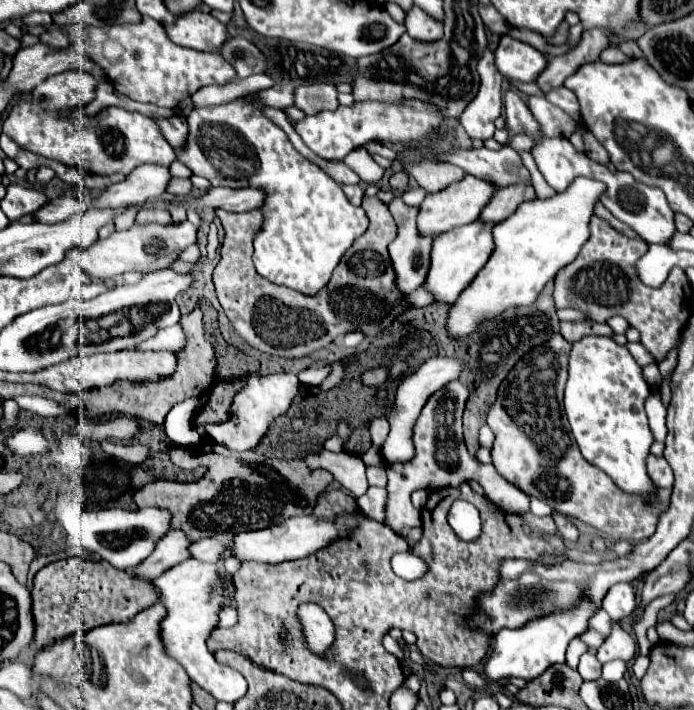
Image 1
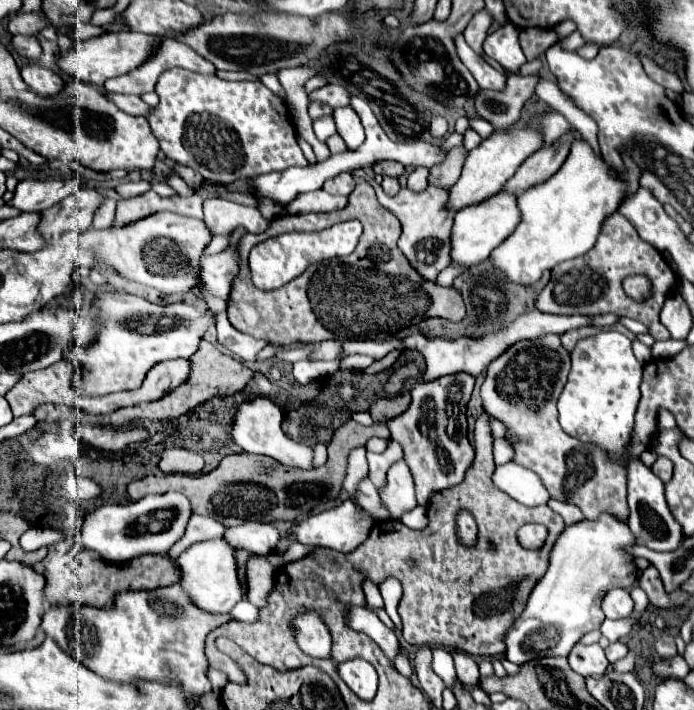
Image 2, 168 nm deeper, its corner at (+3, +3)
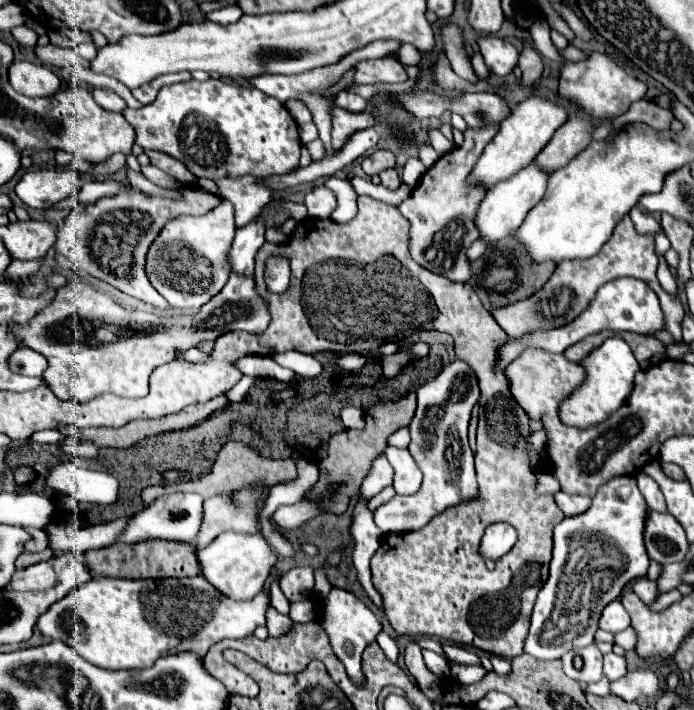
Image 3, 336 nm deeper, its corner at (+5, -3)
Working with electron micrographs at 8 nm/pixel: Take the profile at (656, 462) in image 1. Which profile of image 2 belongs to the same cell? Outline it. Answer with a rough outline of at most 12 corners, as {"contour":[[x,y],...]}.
{"contour":[[664,456],[652,464],[652,472],[668,482],[672,478],[672,462]]}

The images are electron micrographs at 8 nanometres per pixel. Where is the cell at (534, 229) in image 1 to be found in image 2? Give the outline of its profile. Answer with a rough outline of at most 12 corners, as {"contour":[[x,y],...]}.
{"contour":[[588,142],[518,196],[520,224],[490,254],[512,284],[586,254],[638,188]]}

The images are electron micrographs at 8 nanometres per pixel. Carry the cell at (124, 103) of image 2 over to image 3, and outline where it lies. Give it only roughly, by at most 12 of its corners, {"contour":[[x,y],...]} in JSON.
{"contour":[[92,88],[92,98],[110,112],[122,112],[124,100],[108,88]]}

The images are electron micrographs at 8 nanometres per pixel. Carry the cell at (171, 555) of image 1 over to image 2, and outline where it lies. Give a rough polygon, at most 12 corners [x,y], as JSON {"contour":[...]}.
{"contour":[[192,514],[184,538],[166,554],[174,560],[194,542],[224,532],[212,516]]}

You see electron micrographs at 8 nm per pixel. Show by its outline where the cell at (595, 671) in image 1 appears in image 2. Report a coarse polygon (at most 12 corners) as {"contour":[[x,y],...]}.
{"contour":[[576,644],[568,654],[572,670],[582,676],[608,668],[600,644]]}

